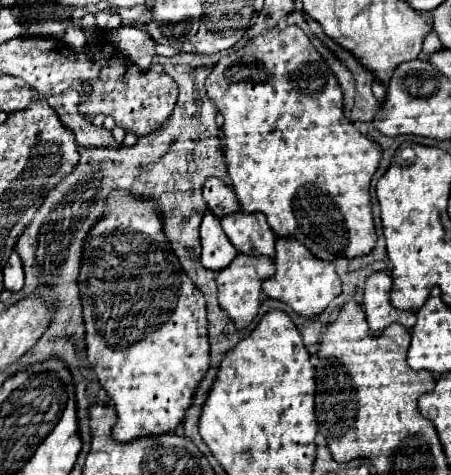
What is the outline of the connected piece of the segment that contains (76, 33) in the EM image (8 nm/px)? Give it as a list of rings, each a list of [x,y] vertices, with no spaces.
[[[68,28],[68,32],[62,36],[62,40],[64,40],[66,46],[72,46],[74,50],[84,48],[84,44],[86,44],[86,36],[84,36],[84,32],[78,30],[78,28]]]

